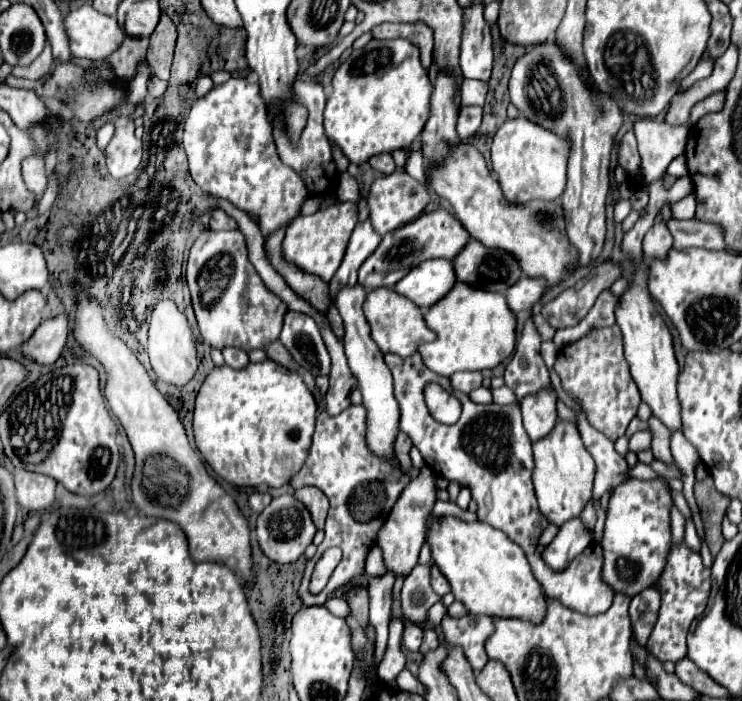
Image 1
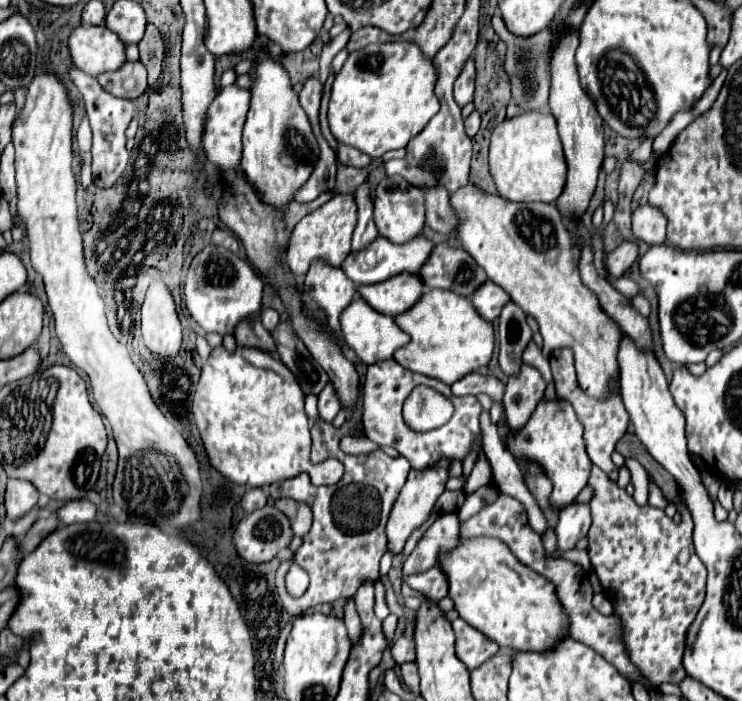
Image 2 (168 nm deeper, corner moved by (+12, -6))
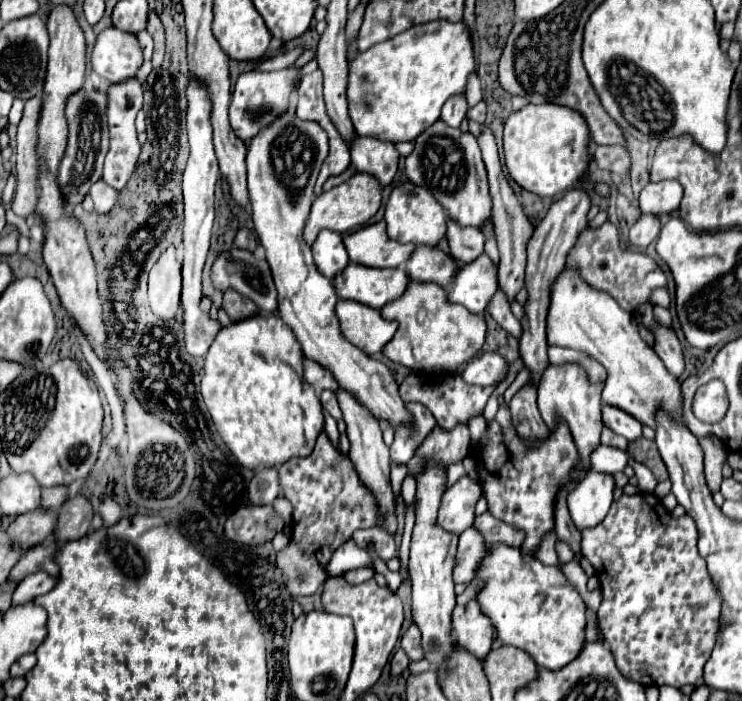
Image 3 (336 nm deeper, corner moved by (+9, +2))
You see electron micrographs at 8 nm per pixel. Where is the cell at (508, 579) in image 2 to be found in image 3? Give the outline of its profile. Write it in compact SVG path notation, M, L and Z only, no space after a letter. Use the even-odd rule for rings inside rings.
M493 545L483 559L479 577L487 581L477 595L481 611L491 619L499 641L527 651L539 667L563 669L585 645L585 601L559 567L547 567L535 557L523 557L509 545Z

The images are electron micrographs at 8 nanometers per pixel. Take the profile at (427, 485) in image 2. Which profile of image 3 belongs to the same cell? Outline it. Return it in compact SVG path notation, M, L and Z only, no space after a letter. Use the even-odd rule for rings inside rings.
M435 425L435 429L425 437L423 445L419 445L415 457L407 463L409 475L415 477L419 469L425 467L427 459L437 463L441 461L441 465L451 465L465 459L469 453L469 443L471 443L471 435L467 425L457 425L455 429L451 429L451 433Z

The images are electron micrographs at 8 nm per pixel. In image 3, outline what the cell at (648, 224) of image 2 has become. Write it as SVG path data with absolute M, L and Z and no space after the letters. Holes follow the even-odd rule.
M659 181L659 183L649 183L639 197L639 207L643 213L653 213L653 215L665 215L673 213L683 197L683 187L679 181Z

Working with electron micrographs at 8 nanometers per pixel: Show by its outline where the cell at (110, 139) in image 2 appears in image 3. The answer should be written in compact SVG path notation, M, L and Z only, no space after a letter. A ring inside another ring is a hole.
M129 79L119 85L111 85L107 91L107 119L109 119L109 131L111 131L111 147L105 157L105 171L103 171L103 181L109 183L115 189L123 189L131 175L135 173L135 165L139 161L141 153L141 143L137 139L135 131L135 115L143 107L143 85L137 79Z

